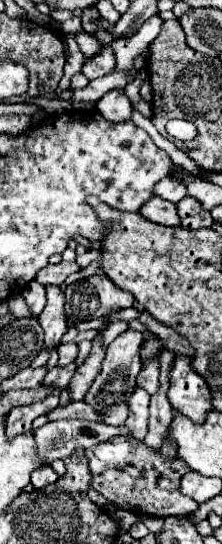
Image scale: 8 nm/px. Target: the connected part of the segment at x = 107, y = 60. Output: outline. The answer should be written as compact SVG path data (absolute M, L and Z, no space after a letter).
M102 45L100 53L96 53L90 59L86 59L86 63L82 67L82 73L88 79L96 79L96 77L104 77L104 75L112 73L114 65L116 65L116 57L114 57L110 45Z

